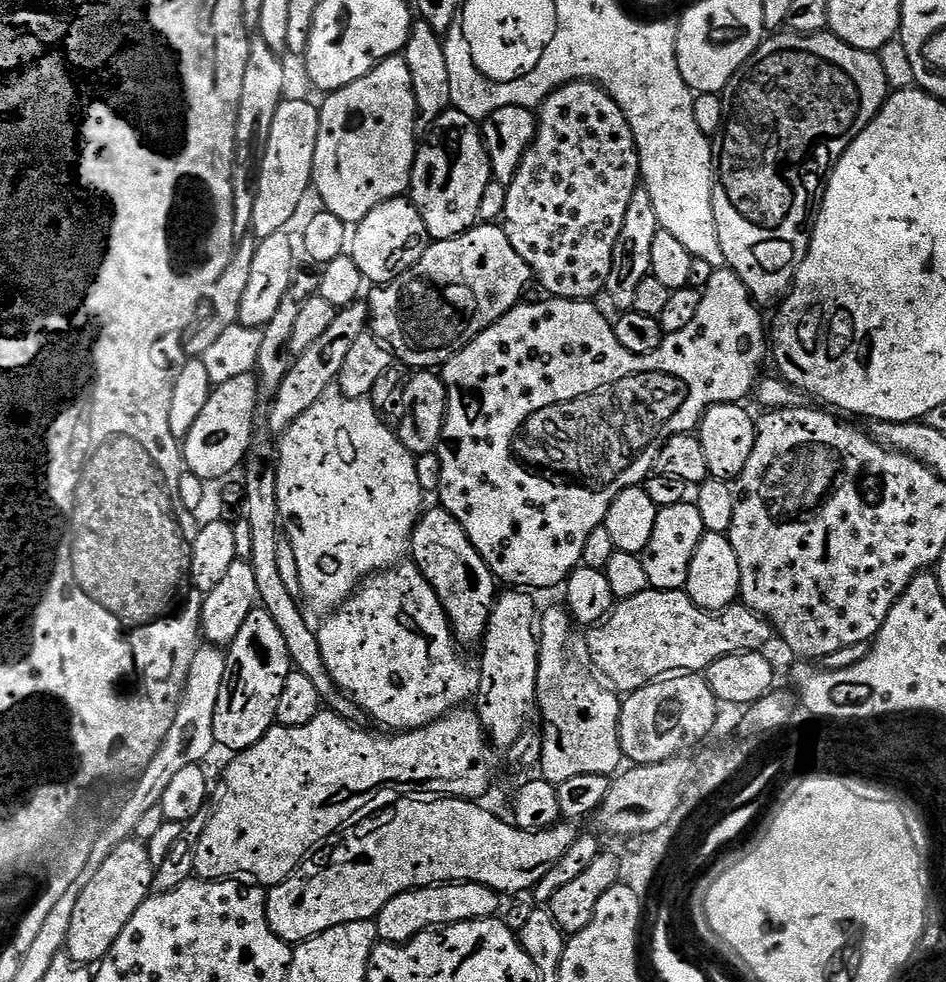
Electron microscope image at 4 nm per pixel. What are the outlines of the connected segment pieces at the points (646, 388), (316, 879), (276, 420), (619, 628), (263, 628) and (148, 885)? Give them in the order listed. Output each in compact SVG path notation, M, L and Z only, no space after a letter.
M727 266L713 271L708 287L703 289L698 314L694 314L694 319L687 326L682 326L682 330L667 333L658 350L641 356L630 354L630 350L620 345L615 327L595 308L595 303L587 300L543 299L537 304L517 304L497 324L491 324L487 330L479 332L461 352L455 352L448 363L443 365L442 379L448 389L448 407L444 416L443 436L435 449L435 454L441 460L439 503L447 512L454 514L454 518L458 518L462 530L466 530L470 542L478 554L482 554L486 566L497 581L504 583L505 580L508 583L505 585L520 590L563 585L572 571L581 567L582 546L586 546L586 538L590 538L590 533L604 522L614 498L618 498L622 490L643 485L644 479L655 469L661 441L683 432L695 433L706 409L716 404L739 404L747 401L747 396L749 399L753 395L761 375L764 344L766 348L766 320L764 324L760 317L761 309L746 290L742 278L738 278L738 274Z
M400 798L397 804L389 806L385 812L380 812L377 816L372 816L369 820L361 819L357 828L349 827L347 830L341 830L335 836L329 836L323 844L312 849L310 858L305 858L298 867L293 870L280 884L273 884L267 889L266 897L268 900L268 921L274 930L274 934L278 934L278 938L285 940L289 946L295 946L314 938L318 934L322 934L326 930L330 930L334 926L342 926L350 922L362 922L363 920L375 921L376 915L382 910L382 906L386 906L386 902L390 902L390 898L394 898L403 892L409 892L415 888L429 888L431 884L481 884L487 888L493 888L495 892L507 894L507 892L524 892L535 889L538 882L542 882L542 878L546 878L546 874L550 874L550 870L554 870L554 866L558 866L558 862L562 862L566 850L570 850L570 846L574 846L578 835L577 825L572 822L561 822L550 826L546 830L522 830L517 828L515 824L504 820L500 816L495 816L492 812L487 812L483 808L483 803L474 800L462 800L459 798Z
M360 300L339 309L321 337L308 344L307 350L295 357L270 406L270 430L274 436L283 435L298 417L329 391L339 377L342 362L346 360L350 346L365 333L369 318L369 307Z
M650 587L642 594L634 594L634 598L619 601L599 626L589 627L587 632L588 652L592 655L594 668L596 663L595 671L620 694L637 692L642 686L669 674L703 673L714 662L718 662L718 658L739 652L759 652L765 647L763 644L774 640L772 625L743 602L732 604L721 612L708 612L705 608L699 608L687 591L675 592Z
M257 606L246 622L242 622L238 638L226 648L222 686L212 706L214 738L221 749L229 748L239 754L255 749L269 728L276 724L278 698L292 671L292 659L282 639L282 630L278 630L278 622L274 622L262 606Z
M133 838L122 842L122 846L118 846L114 854L110 854L110 858L98 866L98 874L94 874L94 878L90 878L90 882L86 882L80 891L74 906L74 918L70 918L67 955L85 966L99 964L110 946L114 946L118 934L126 930L126 922L134 918L134 910L138 910L138 906L142 906L142 902L152 892L155 873L145 841Z

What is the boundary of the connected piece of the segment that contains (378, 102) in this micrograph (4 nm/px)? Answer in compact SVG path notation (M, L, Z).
M403 55L391 56L352 84L327 93L323 100L318 108L311 187L330 214L342 218L345 226L355 226L382 202L408 192L418 147L410 70Z

